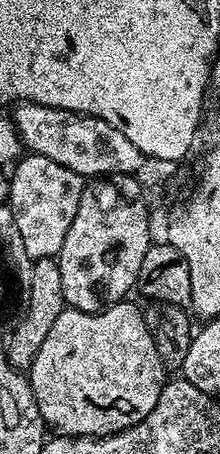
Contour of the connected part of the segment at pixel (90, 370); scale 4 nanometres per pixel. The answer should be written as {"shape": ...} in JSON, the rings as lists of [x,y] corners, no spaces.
{"shape":[[[125,299],[117,305],[111,305],[109,309],[103,309],[101,313],[83,313],[77,309],[65,307],[54,320],[54,325],[47,332],[46,339],[43,340],[42,347],[39,348],[38,355],[35,355],[30,368],[32,394],[38,403],[38,411],[42,415],[44,424],[49,430],[56,429],[52,431],[65,437],[105,437],[142,423],[142,419],[146,419],[146,415],[154,411],[158,403],[158,395],[162,395],[166,384],[166,370],[162,359],[158,359],[158,347],[154,347],[154,339],[150,339],[150,331],[144,322],[141,306],[131,305],[130,302],[131,300]]]}

